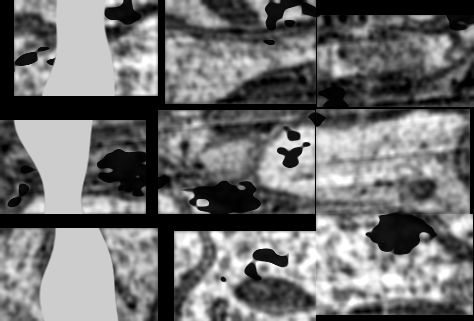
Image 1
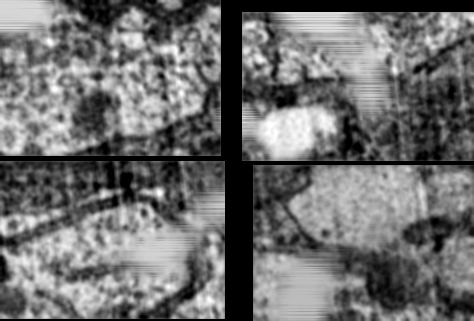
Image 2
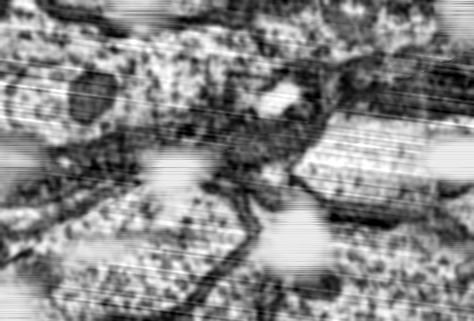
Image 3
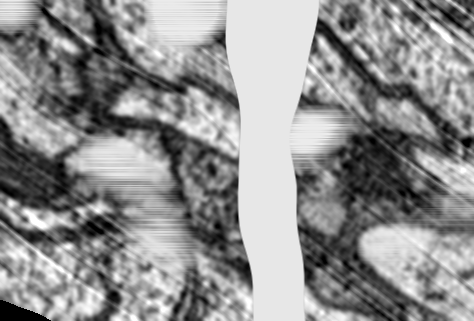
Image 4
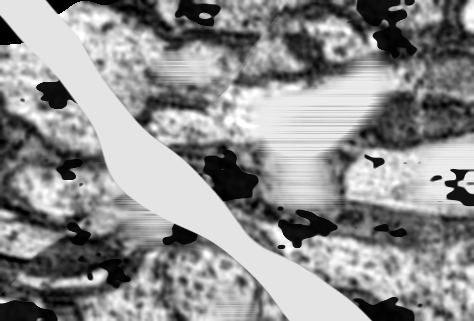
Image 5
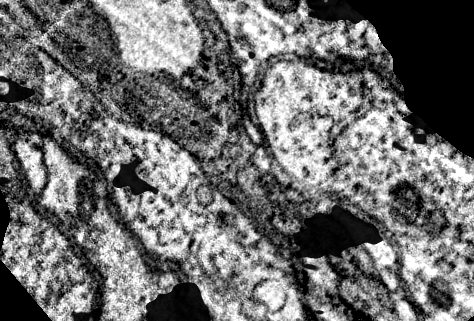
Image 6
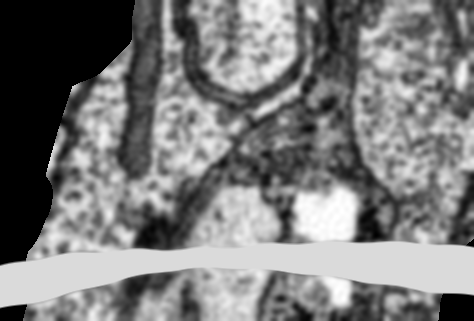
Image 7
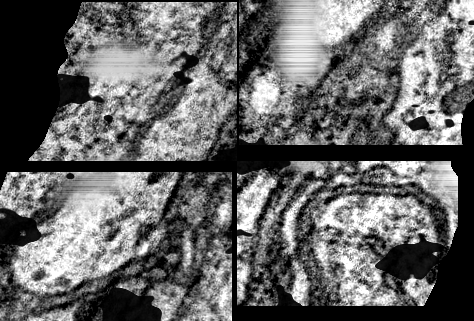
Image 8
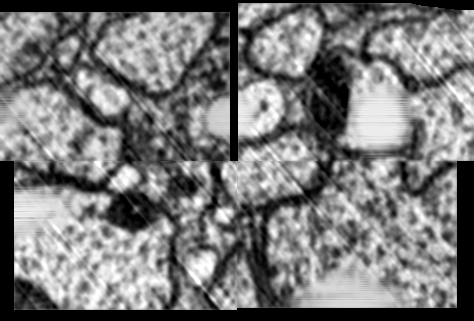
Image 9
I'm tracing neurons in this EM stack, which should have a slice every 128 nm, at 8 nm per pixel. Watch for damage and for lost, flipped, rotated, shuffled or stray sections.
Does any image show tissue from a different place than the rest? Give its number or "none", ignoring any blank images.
9

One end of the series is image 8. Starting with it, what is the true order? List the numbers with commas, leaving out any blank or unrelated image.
8, 4, 5, 1, 6, 3, 2, 7

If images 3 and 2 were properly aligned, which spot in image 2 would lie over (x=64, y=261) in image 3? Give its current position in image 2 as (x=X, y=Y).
(x=34, y=291)

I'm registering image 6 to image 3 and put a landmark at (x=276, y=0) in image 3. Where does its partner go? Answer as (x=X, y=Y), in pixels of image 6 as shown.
(x=47, y=173)

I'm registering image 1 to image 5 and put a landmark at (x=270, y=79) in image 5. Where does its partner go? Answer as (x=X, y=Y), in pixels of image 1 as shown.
(x=220, y=48)

